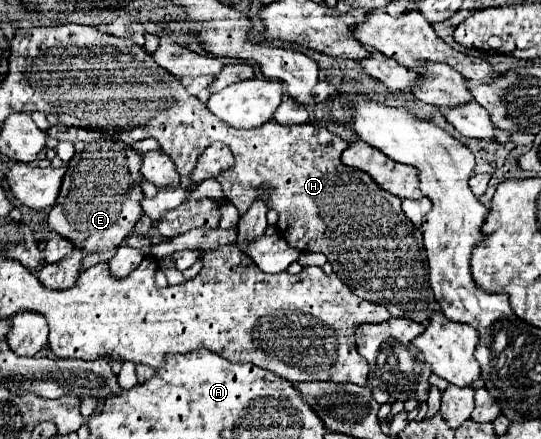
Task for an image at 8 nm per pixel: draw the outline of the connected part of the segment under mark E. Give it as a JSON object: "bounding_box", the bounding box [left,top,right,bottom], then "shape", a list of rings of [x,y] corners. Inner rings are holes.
{"bounding_box":[48,127,142,255],"shape":[[[50,127],[48,135],[58,141],[72,141],[76,145],[76,153],[68,163],[68,173],[62,181],[58,201],[48,215],[50,229],[72,241],[74,247],[82,249],[86,255],[120,247],[120,243],[134,231],[134,225],[142,215],[142,155],[134,153],[130,147],[126,147],[126,143],[112,139],[112,135],[102,131]]]}

